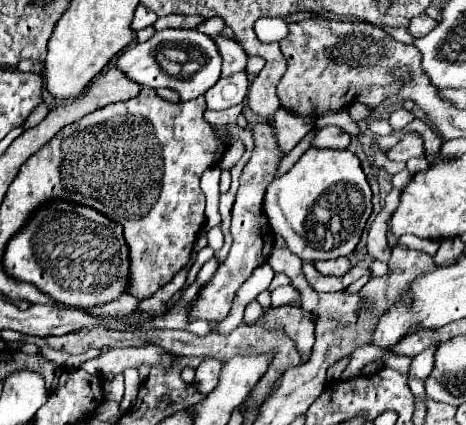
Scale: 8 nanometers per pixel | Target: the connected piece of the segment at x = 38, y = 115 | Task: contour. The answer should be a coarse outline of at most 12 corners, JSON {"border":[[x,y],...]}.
{"border":[[39,105],[29,119],[23,123],[23,129],[31,129],[45,119],[49,109]]}

